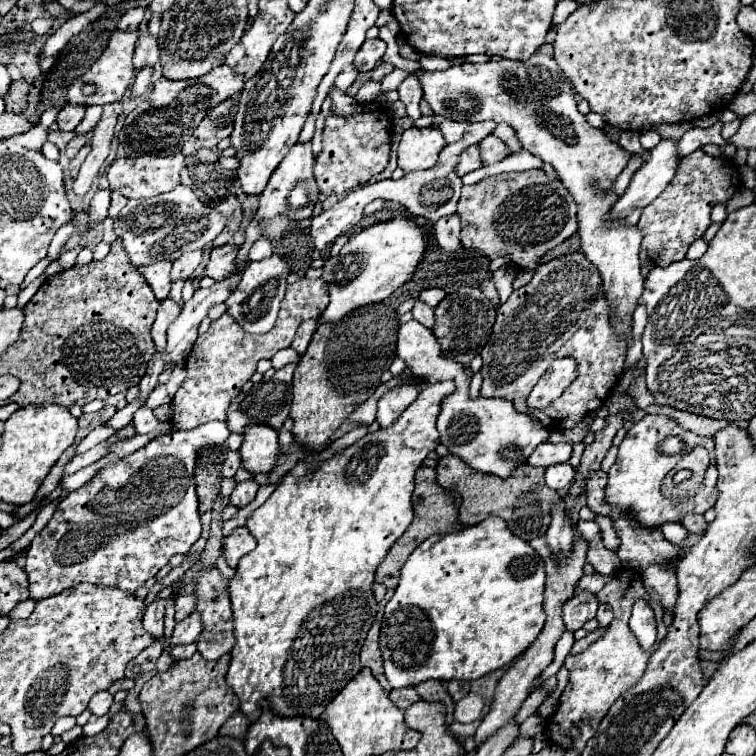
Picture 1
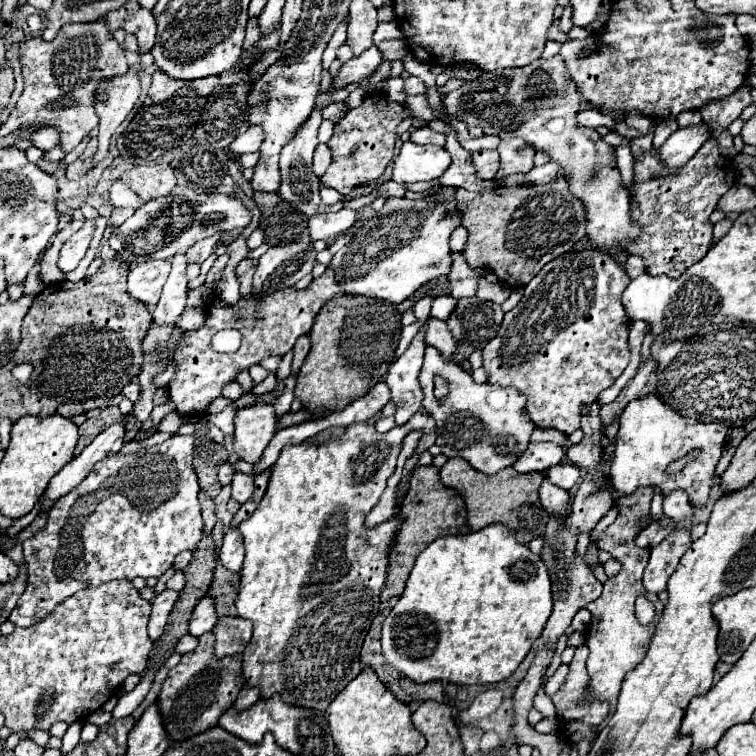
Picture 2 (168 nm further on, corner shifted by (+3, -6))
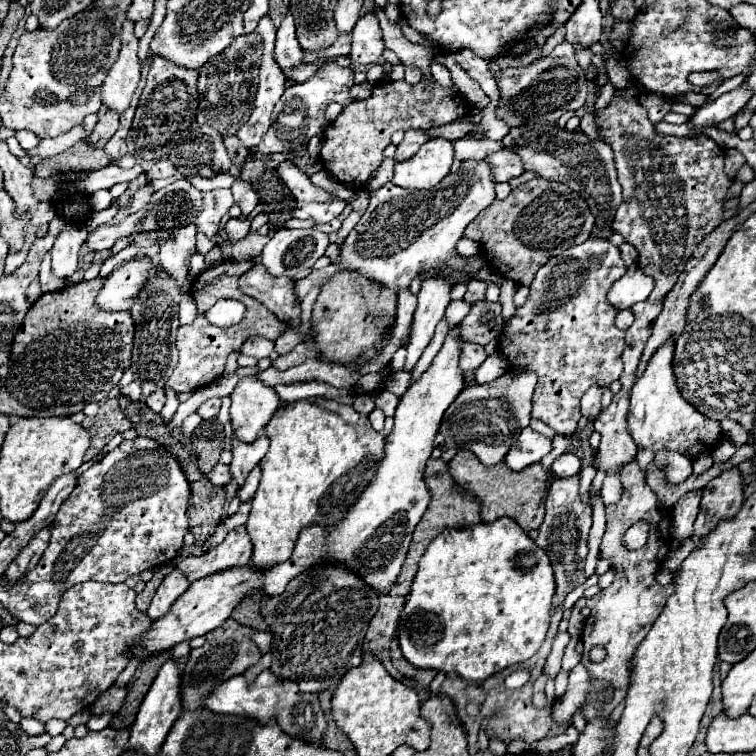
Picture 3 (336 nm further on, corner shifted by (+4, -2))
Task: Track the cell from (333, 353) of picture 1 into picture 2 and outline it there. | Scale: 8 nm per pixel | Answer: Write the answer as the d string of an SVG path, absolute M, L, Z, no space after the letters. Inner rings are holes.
M334 296L326 308L316 316L314 328L310 330L310 340L312 348L310 354L306 356L298 376L296 376L296 388L294 388L294 398L302 402L302 408L314 418L322 418L332 412L344 410L350 402L358 400L364 396L368 390L372 390L388 372L394 352L398 348L400 340L400 312L396 310L394 304L386 300L366 300L362 296Z

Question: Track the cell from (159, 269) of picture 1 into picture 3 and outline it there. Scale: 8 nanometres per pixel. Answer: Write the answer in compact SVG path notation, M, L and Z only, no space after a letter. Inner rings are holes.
M147 256L121 264L105 280L105 286L95 298L95 306L107 312L129 310L129 304L133 304L133 296L137 296L137 288L145 284L145 274L151 268L155 268L155 264Z

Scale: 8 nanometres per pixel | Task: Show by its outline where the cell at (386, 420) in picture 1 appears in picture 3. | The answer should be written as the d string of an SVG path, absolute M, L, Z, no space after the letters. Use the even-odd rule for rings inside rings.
M433 276L423 280L421 290L417 294L419 304L411 324L411 340L405 346L407 348L405 370L411 370L417 364L425 346L433 338L435 326L443 318L445 308L451 302L451 288L453 288L453 282L445 276Z

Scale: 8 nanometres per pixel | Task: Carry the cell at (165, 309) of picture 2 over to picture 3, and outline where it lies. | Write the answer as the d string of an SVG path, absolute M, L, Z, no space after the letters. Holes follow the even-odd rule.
M188 219L177 230L173 230L171 240L161 246L159 262L173 278L179 280L179 284L183 284L187 278L187 256L193 246L196 246L196 224L193 219Z

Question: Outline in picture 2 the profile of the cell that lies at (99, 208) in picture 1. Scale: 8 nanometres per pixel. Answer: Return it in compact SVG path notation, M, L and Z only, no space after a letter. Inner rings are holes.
M86 220L84 226L78 230L78 234L74 234L74 236L64 244L64 248L60 250L60 258L58 258L58 268L60 268L62 272L74 270L74 268L78 266L78 262L84 258L88 246L90 246L94 228L96 228L96 220Z

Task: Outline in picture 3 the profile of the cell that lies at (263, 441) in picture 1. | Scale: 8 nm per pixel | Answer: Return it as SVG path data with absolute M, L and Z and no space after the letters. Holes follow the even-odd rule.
M245 376L231 392L231 424L239 440L253 442L277 412L281 400L275 388L265 386L259 376Z

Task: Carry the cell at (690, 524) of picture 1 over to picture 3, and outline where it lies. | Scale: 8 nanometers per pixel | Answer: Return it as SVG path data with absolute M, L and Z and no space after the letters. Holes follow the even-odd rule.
M659 450L655 452L655 464L665 472L669 484L679 484L693 474L691 460L673 450Z

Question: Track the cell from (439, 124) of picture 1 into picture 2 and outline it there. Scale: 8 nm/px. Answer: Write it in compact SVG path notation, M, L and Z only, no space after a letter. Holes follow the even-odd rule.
M422 126L422 128L416 128L410 136L412 142L416 144L438 144L438 146L444 146L446 144L446 136L440 134L440 132L434 132L430 130L428 126Z

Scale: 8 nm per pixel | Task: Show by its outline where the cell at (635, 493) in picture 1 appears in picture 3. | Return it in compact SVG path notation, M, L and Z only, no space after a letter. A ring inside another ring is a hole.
M675 338L667 340L657 348L653 360L649 360L641 378L637 378L631 392L631 408L629 408L629 434L637 442L639 448L659 450L677 450L687 458L695 460L701 454L709 452L719 444L721 426L717 420L709 420L701 412L697 412L689 402L683 400L675 374L673 374L673 350Z

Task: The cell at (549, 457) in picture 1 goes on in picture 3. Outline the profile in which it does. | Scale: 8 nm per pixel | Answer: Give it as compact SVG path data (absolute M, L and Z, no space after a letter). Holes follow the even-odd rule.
M527 426L527 428L519 434L519 438L517 438L517 442L511 446L511 450L507 452L505 464L507 464L511 470L519 472L519 470L523 470L523 468L539 462L545 454L551 452L551 448L553 448L553 446L551 446L551 440L549 440L549 438L541 436L539 432L531 430L531 428Z

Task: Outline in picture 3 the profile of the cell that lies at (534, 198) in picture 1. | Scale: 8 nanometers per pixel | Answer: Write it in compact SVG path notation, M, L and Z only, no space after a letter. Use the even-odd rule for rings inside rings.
M533 178L533 180L513 188L505 200L495 200L489 208L481 210L477 214L477 218L465 228L465 238L477 240L481 244L485 258L495 264L495 266L489 266L489 268L493 268L495 274L501 274L503 278L515 280L523 286L531 286L537 270L549 258L563 254L571 246L583 244L591 236L593 226L595 226L595 218L589 212L585 200L581 196L577 196L577 192L573 192L565 184L551 184L547 180Z

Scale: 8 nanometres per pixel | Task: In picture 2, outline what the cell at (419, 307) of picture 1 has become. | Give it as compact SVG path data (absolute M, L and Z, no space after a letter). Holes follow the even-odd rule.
M430 316L424 324L424 338L426 338L426 344L438 348L442 352L442 356L452 358L454 348L456 348L456 340L450 336L444 320Z

